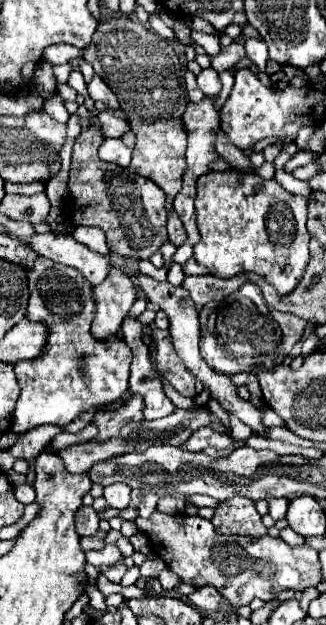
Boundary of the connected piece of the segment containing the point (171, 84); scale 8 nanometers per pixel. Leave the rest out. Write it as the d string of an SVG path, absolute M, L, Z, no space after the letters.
M128 17L102 21L92 37L92 43L84 49L84 59L94 67L120 101L120 109L130 123L136 145L132 153L130 171L154 181L166 193L168 211L168 241L178 247L184 243L186 233L180 217L176 217L172 199L182 187L182 175L186 171L186 133L182 113L186 109L186 45L178 39L162 39L142 23L134 23Z

